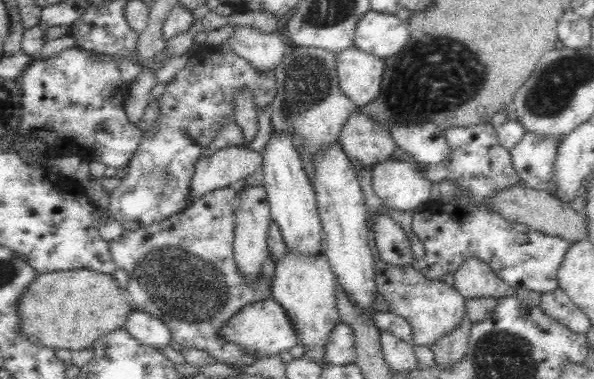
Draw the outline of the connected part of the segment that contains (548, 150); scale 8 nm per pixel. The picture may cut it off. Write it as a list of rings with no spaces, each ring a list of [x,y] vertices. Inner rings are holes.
[[[525,132],[522,139],[509,150],[512,167],[526,186],[554,193],[550,171],[562,139],[562,136],[550,138]]]

